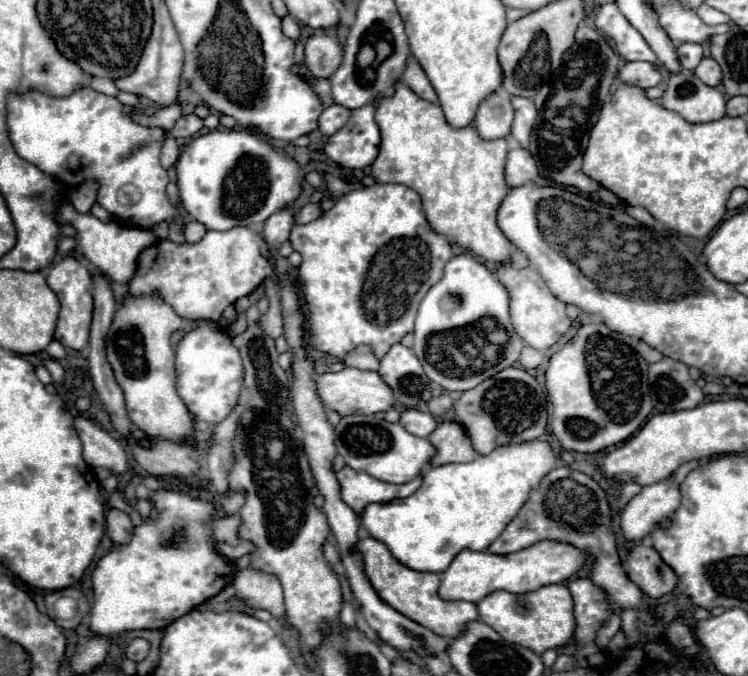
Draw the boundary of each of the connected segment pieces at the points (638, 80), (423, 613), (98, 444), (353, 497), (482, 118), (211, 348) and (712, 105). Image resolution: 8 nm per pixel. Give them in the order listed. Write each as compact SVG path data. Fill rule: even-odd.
M626 62L620 68L618 78L628 86L638 86L638 88L658 86L660 80L662 80L660 72L650 62Z
M360 538L358 544L354 546L354 550L362 556L364 574L370 580L376 594L386 604L390 604L394 610L398 610L400 614L418 622L420 626L436 632L438 636L454 638L462 632L466 622L478 618L476 604L462 602L462 600L440 600L440 596L438 596L438 574L410 570L408 566L400 564L382 542L378 542L374 538Z
M76 418L74 428L84 446L84 460L92 468L106 468L112 474L126 474L128 456L120 442L116 442L108 432L96 426L92 420Z
M344 466L338 474L336 474L338 482L340 482L340 496L342 500L356 512L356 516L362 516L364 508L372 502L392 502L392 500L400 500L406 498L410 494L414 494L420 484L422 484L422 474L416 476L414 480L406 482L406 484L388 484L388 482L380 482L364 472L354 472L352 468Z
M496 90L480 104L474 126L484 140L498 140L510 136L512 118L514 118L514 108L510 106L508 92Z
M202 322L198 328L188 332L176 348L176 372L178 372L178 394L186 402L196 422L220 422L238 404L242 386L242 360L238 350L232 346L230 336L214 322Z
M686 70L670 74L668 86L658 102L694 124L714 122L726 114L726 100L722 92L718 88L706 86Z

